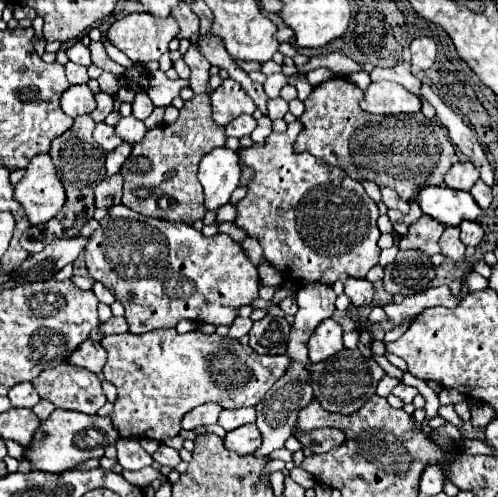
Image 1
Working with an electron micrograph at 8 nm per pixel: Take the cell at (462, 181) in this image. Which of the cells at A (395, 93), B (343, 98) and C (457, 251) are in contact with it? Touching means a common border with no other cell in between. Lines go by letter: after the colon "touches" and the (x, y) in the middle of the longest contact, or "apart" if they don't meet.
A: apart
B: touches (446, 172)
C: apart

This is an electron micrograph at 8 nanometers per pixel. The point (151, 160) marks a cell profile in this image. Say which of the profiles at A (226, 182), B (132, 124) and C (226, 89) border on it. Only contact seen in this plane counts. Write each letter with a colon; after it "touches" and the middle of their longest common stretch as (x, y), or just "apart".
A: touches (197, 176)
B: touches (141, 139)
C: touches (211, 112)

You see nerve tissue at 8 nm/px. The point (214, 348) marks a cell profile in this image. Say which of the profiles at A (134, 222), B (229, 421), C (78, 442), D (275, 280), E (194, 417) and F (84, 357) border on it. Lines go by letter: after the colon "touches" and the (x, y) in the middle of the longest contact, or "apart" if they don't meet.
A: touches (150, 330)
B: touches (238, 408)
C: touches (113, 426)
D: apart
E: touches (198, 406)
F: touches (106, 355)

